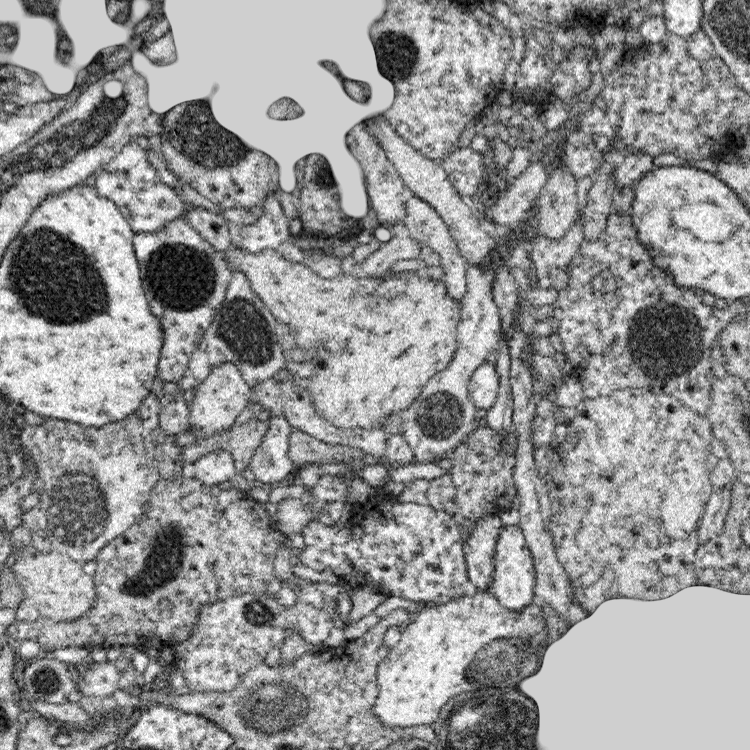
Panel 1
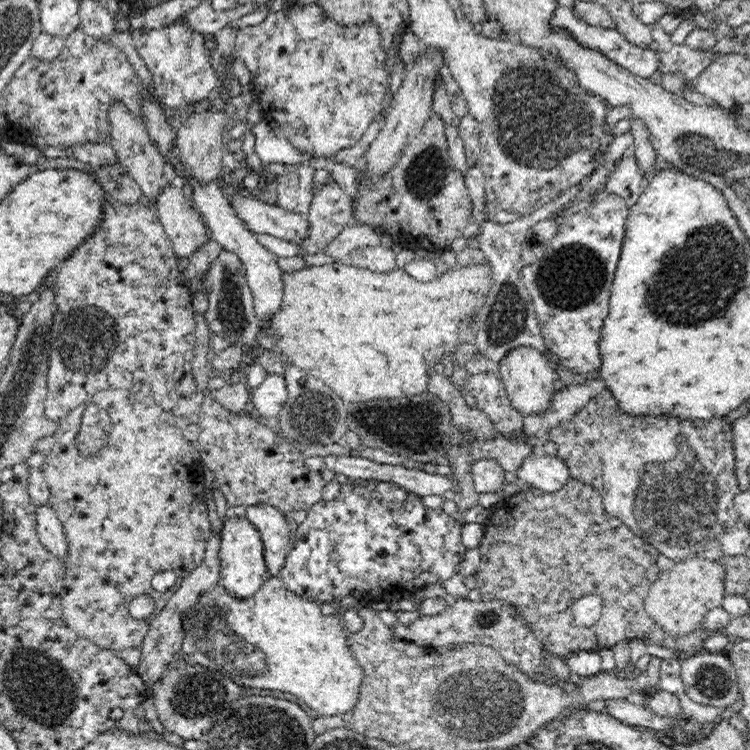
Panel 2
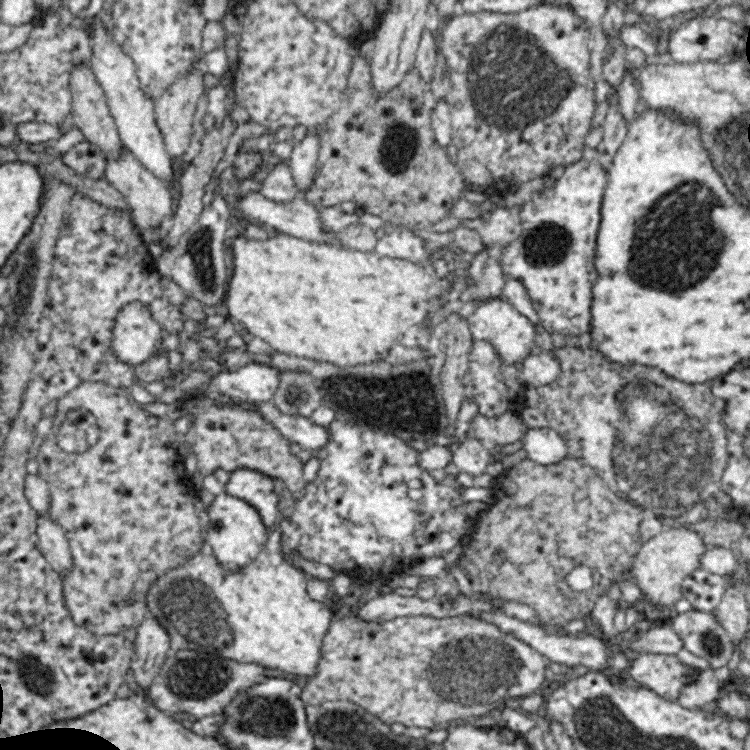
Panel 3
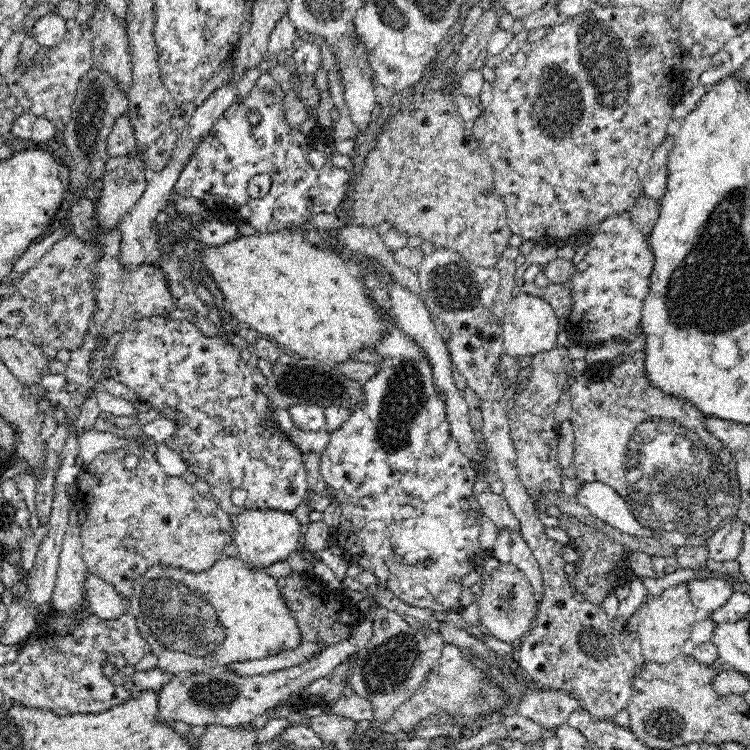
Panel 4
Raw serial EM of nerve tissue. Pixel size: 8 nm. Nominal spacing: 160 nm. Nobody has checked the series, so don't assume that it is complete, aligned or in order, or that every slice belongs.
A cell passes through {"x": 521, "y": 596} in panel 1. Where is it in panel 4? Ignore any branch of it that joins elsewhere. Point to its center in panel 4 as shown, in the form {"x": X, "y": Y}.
{"x": 264, "y": 537}

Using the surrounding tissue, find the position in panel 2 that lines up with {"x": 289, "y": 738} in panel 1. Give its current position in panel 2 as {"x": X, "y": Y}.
{"x": 460, "y": 738}

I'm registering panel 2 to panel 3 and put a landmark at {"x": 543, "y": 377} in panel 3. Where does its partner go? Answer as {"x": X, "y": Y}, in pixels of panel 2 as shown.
{"x": 563, "y": 410}

